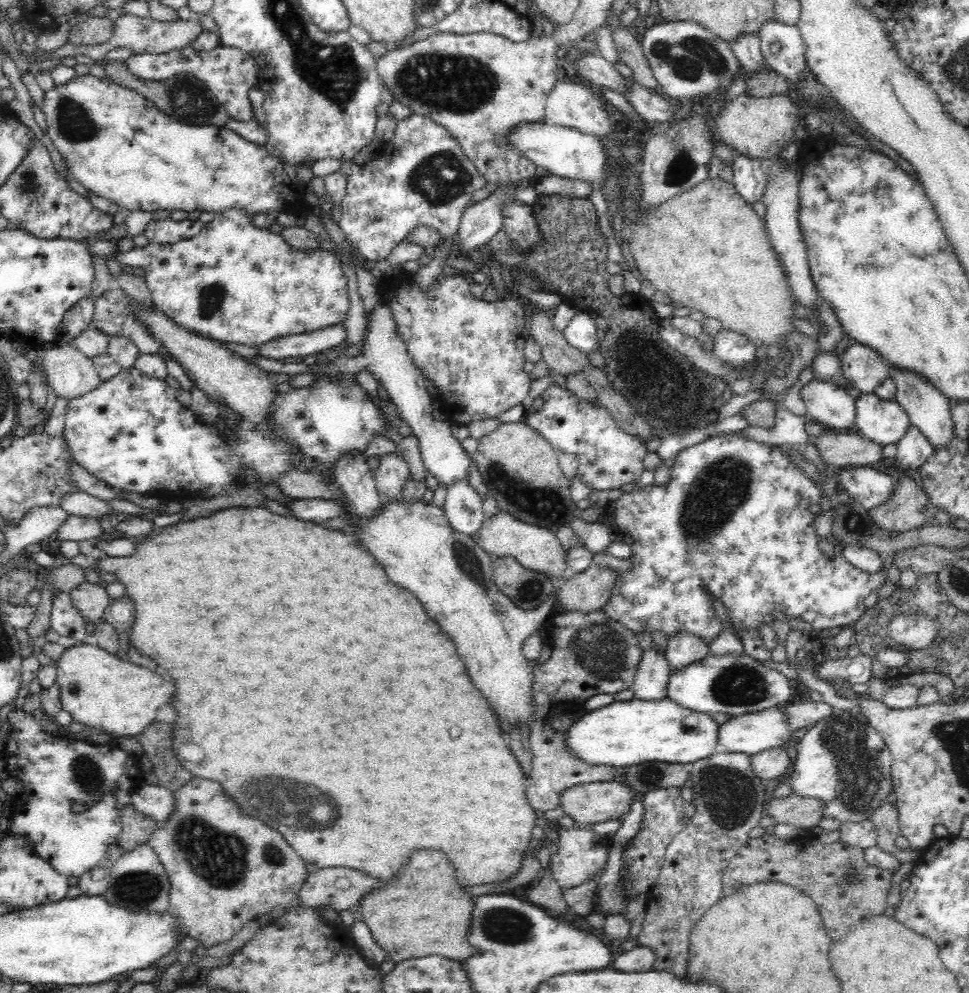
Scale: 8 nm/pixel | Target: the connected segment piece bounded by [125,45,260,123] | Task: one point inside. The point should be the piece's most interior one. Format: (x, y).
(229, 73)

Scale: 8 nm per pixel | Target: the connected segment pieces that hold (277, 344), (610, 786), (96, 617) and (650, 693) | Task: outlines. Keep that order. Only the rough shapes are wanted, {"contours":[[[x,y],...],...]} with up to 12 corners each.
{"contours":[[[342,324],[255,346],[281,360],[324,352],[345,340]],[[618,779],[575,784],[557,806],[567,824],[620,818],[635,798]],[[88,581],[69,596],[85,623],[103,621],[112,600]],[[653,647],[642,654],[633,698],[668,698],[669,664]]]}

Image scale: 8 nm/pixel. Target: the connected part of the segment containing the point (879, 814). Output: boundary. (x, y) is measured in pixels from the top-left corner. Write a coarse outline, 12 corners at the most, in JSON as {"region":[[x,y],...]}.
{"region":[[886,802],[870,816],[875,846],[900,863],[915,862],[917,851],[896,845],[901,835],[896,805]]}

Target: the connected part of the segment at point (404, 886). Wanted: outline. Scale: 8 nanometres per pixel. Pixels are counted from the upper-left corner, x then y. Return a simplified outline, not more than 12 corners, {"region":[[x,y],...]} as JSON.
{"region":[[416,850],[357,900],[394,965],[462,962],[473,896]]}

